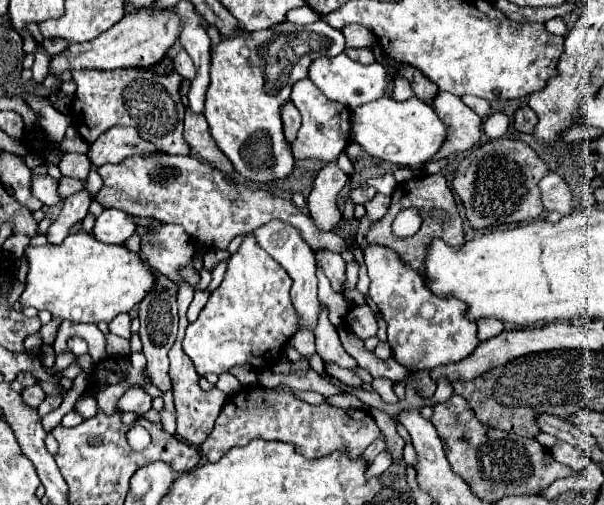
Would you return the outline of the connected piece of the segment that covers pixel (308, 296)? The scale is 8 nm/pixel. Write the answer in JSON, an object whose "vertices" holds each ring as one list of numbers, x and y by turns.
{"vertices":[[268,221,266,225,258,227,254,231,258,243,264,247,264,251,274,257,284,269,286,273,292,277,292,303,296,307,296,311,300,313,300,325,302,329,314,329,316,327,316,317,318,317,318,289,316,289,316,259,314,259,314,251,310,249,310,245,302,239,300,231,296,227,292,227,290,223,284,221]]}

